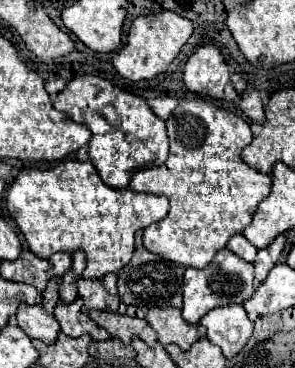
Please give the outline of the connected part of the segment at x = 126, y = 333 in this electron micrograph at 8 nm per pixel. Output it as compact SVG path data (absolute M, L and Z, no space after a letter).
M90 311L90 317L100 327L104 327L112 337L122 339L124 345L130 345L134 335L140 337L142 341L146 341L150 347L156 341L156 331L150 327L150 323L144 323L144 319L120 315L120 313L110 313L110 311Z

